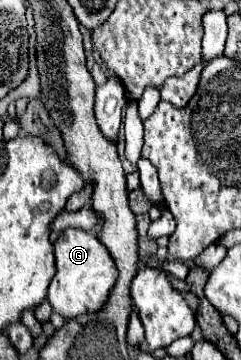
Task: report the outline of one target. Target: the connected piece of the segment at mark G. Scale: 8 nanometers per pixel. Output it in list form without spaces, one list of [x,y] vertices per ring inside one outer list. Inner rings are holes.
[[[66,229],[54,241],[54,255],[56,255],[56,275],[48,287],[48,301],[52,309],[64,319],[100,311],[118,277],[116,265],[108,249],[98,241],[94,233],[88,233],[84,229]]]

